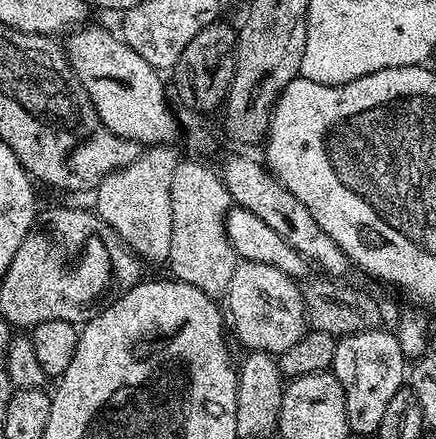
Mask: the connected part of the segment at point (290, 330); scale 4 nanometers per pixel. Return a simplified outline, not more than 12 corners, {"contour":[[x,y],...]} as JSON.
{"contour":[[237,261],[226,314],[245,351],[278,356],[309,329],[304,291]]}

